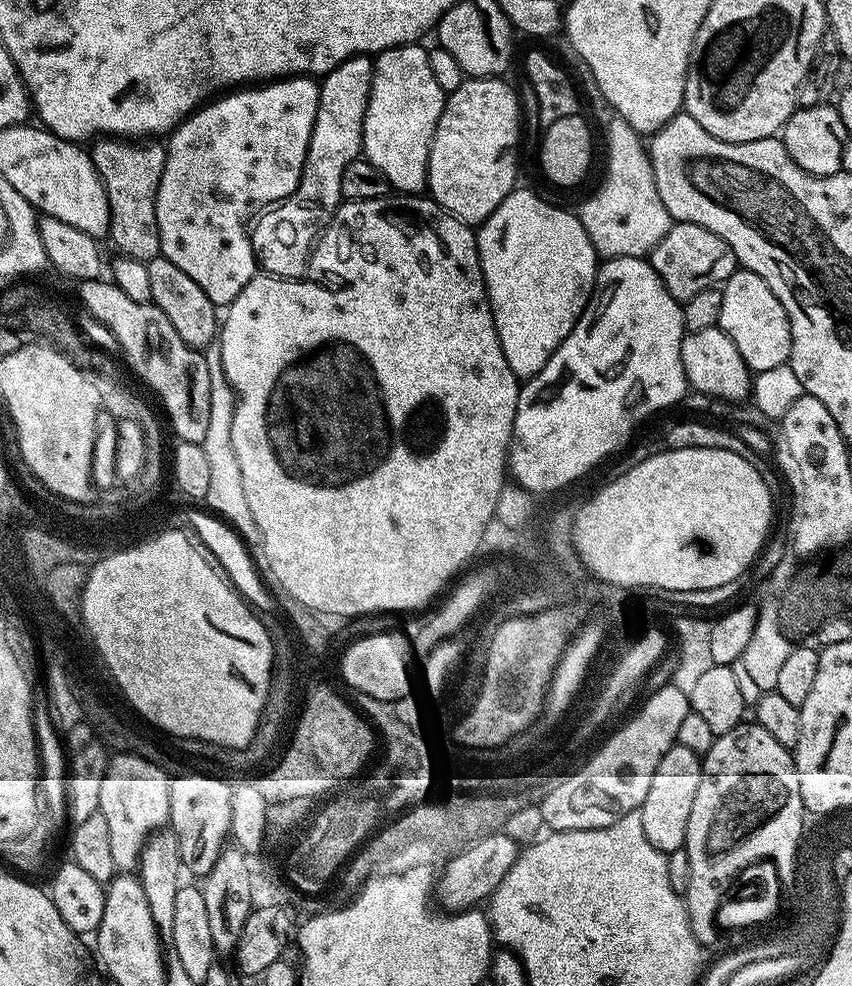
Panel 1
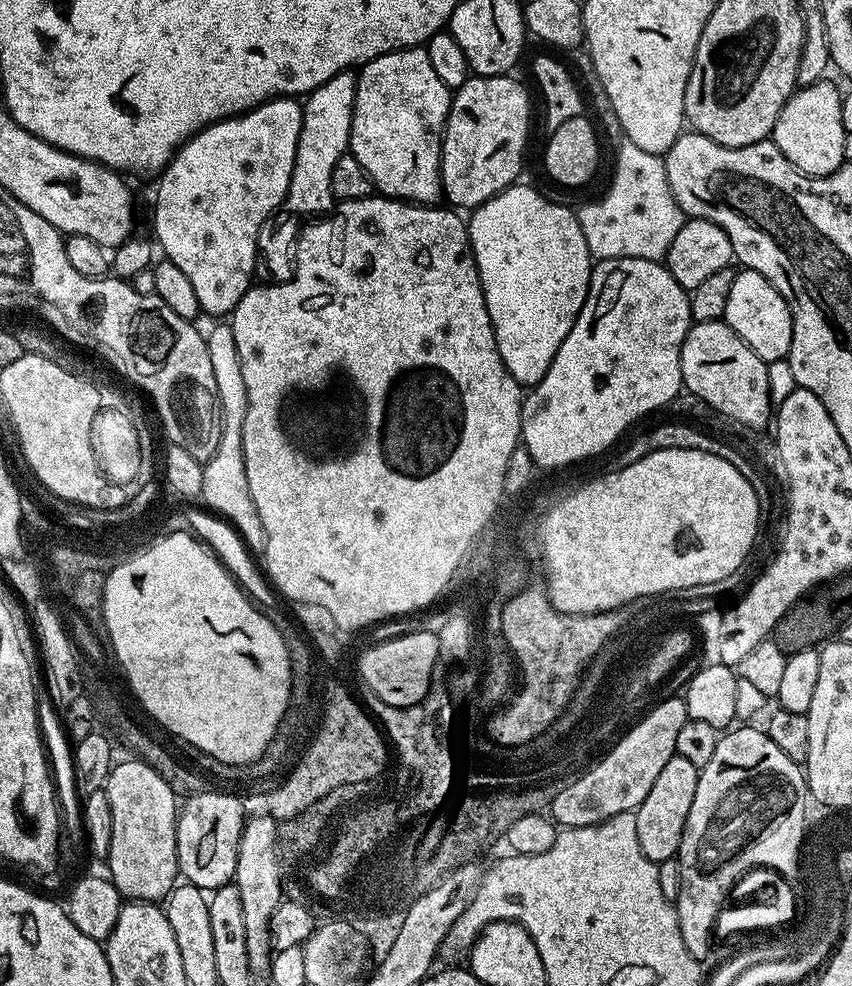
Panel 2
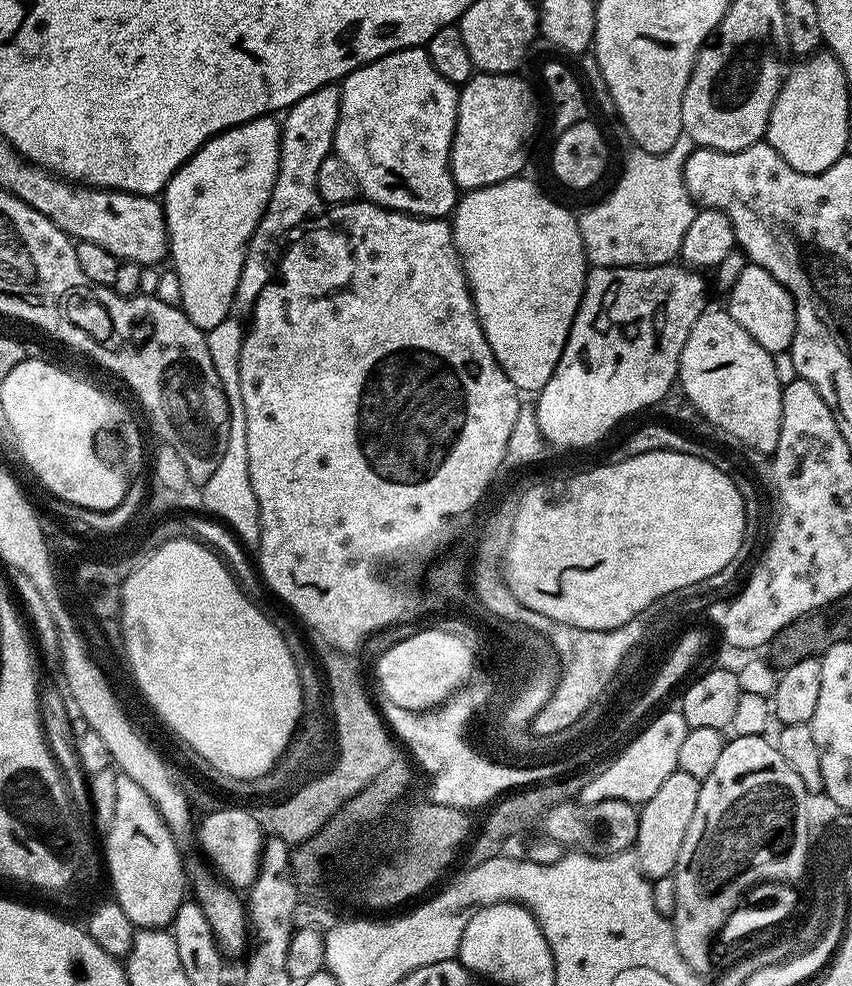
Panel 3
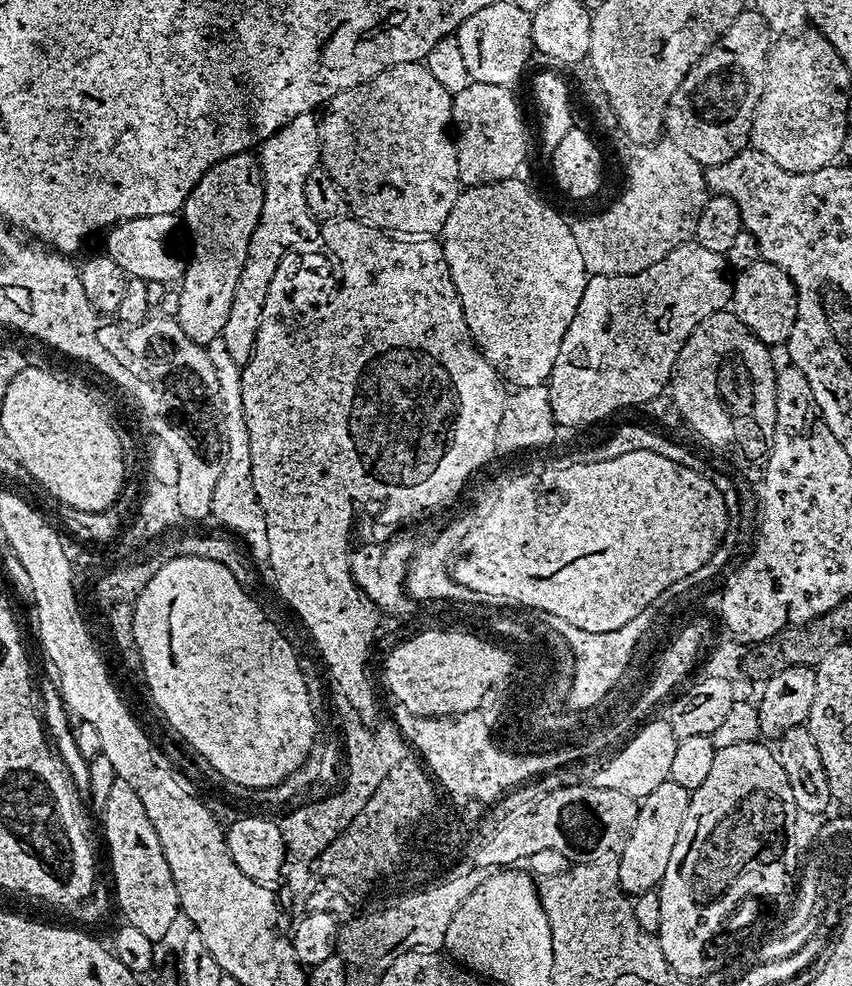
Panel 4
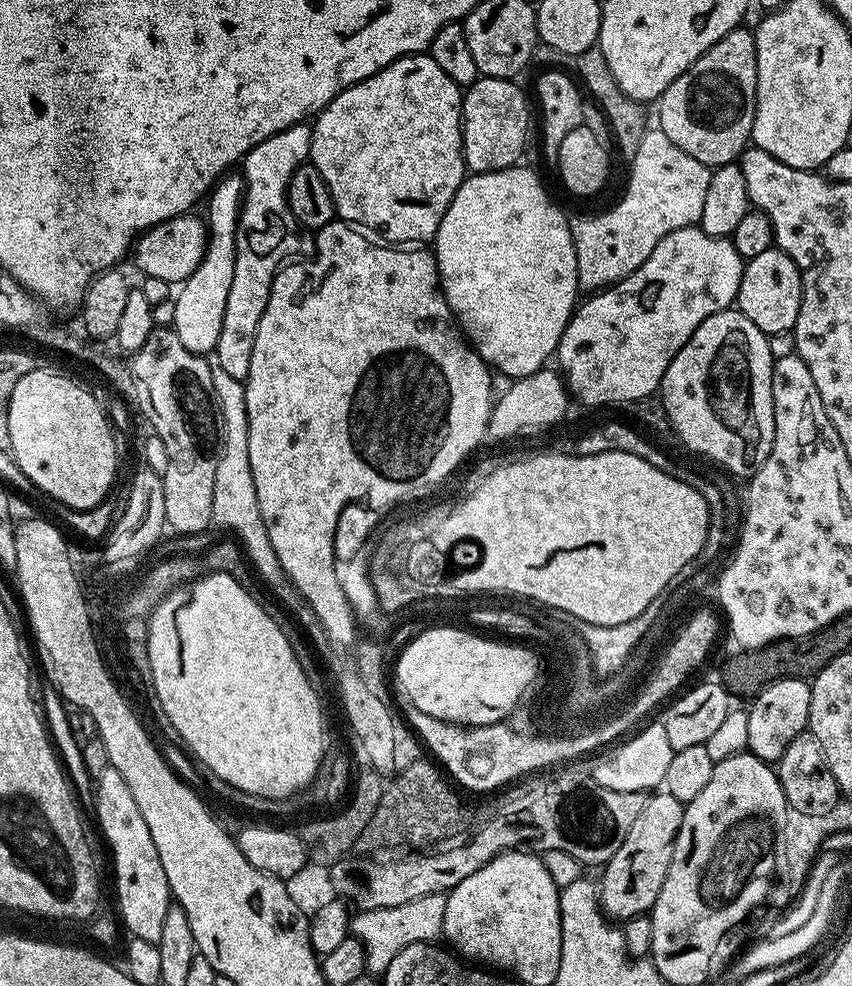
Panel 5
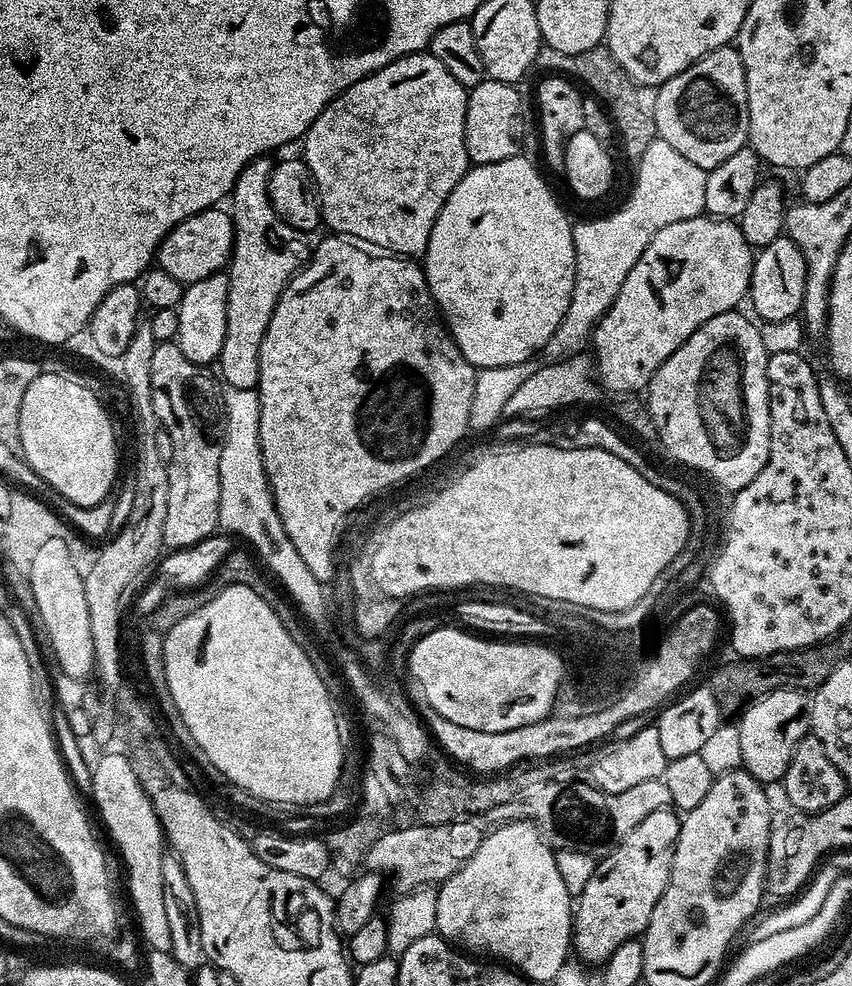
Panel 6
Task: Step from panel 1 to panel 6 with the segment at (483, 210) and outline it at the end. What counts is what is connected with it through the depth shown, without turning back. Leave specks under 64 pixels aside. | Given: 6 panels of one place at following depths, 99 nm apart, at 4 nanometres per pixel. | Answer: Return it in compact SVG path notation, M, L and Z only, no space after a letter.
M485 79L468 93L466 102L466 150L473 165L493 164L517 155L524 140L524 100L516 84Z

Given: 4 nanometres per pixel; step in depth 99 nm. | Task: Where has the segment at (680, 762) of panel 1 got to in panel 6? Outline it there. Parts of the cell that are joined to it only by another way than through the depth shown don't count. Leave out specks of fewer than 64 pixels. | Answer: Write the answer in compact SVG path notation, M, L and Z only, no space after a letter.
M668 808L654 810L650 818L642 818L642 822L638 822L638 826L634 826L634 830L624 836L619 846L597 863L594 874L586 882L586 890L582 890L574 904L572 942L575 955L577 952L581 956L577 957L585 965L603 965L604 961L610 958L610 954L614 954L614 950L622 946L622 942L637 939L648 928L650 918L654 914L654 906L658 906L658 898L662 898L668 885L680 822L681 817L675 811Z

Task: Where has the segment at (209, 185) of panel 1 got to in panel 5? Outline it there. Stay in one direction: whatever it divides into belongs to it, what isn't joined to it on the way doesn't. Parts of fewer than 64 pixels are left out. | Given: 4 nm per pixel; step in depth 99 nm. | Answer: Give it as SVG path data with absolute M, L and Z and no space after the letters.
M225 175L207 197L206 227L210 233L208 248L198 270L194 270L194 274L190 274L190 278L179 285L177 292L180 293L177 296L175 293L174 296L174 322L171 327L178 338L182 338L182 346L186 346L186 350L191 352L215 353L218 334L222 334L227 298L230 295L231 280L234 278L237 228L245 195L243 175L232 175Z

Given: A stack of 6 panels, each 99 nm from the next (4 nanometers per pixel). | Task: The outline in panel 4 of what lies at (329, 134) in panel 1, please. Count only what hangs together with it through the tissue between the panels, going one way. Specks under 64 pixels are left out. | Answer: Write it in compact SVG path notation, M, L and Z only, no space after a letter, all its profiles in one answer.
M316 112L298 114L298 118L286 122L286 126L266 138L258 148L258 159L263 170L262 214L259 215L258 226L250 234L229 317L221 336L230 358L241 366L252 357L266 293L278 262L285 253L299 247L298 244L307 235L312 240L318 236L319 225L306 206L305 184L307 175L320 164L320 122L321 117Z

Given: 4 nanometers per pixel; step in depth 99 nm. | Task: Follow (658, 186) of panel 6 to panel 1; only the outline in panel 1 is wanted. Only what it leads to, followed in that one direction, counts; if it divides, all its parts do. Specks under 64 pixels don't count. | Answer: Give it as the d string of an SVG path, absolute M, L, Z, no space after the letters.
M615 118L606 128L608 134L608 173L604 176L604 185L589 200L584 200L578 207L578 215L586 234L590 234L592 245L596 247L597 257L613 256L647 257L666 238L674 223L672 215L662 206L662 198L658 194L658 186L654 182L652 160L646 151L645 141L641 133L635 132L626 121Z

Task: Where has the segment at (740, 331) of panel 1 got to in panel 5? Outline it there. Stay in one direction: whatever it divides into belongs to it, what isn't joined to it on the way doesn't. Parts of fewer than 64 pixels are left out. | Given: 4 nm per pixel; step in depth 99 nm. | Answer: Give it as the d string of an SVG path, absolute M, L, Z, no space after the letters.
M774 246L770 250L764 251L763 254L758 254L758 258L745 263L742 282L738 286L735 307L742 314L746 314L746 318L750 318L750 322L754 322L754 326L758 326L758 330L762 330L765 336L770 337L774 334L792 332L798 322L798 310L801 306L802 278L794 258L790 258L790 254L786 254L781 248Z

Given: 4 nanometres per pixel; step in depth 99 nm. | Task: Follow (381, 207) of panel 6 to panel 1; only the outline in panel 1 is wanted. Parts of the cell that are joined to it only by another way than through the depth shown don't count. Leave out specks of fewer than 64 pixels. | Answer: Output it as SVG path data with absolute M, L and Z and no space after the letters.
M423 43L399 44L397 48L387 48L375 57L372 66L372 85L370 98L364 115L362 138L363 159L369 160L382 174L386 174L389 185L400 194L420 194L428 187L428 159L430 146L434 138L434 130L438 126L438 118L444 109L446 94L438 86L437 79L430 68L429 49Z

